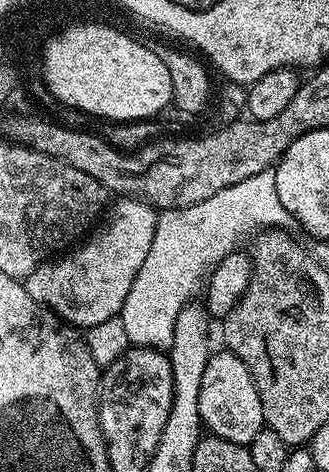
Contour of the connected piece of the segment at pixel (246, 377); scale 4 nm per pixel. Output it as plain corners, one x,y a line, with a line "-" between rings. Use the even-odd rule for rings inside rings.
229,350
215,351
211,355
208,366
204,366
204,382
200,382
200,418
207,433
224,438
228,442
250,445
264,427
262,407
258,397
258,387
254,385
252,374
240,358
236,358

